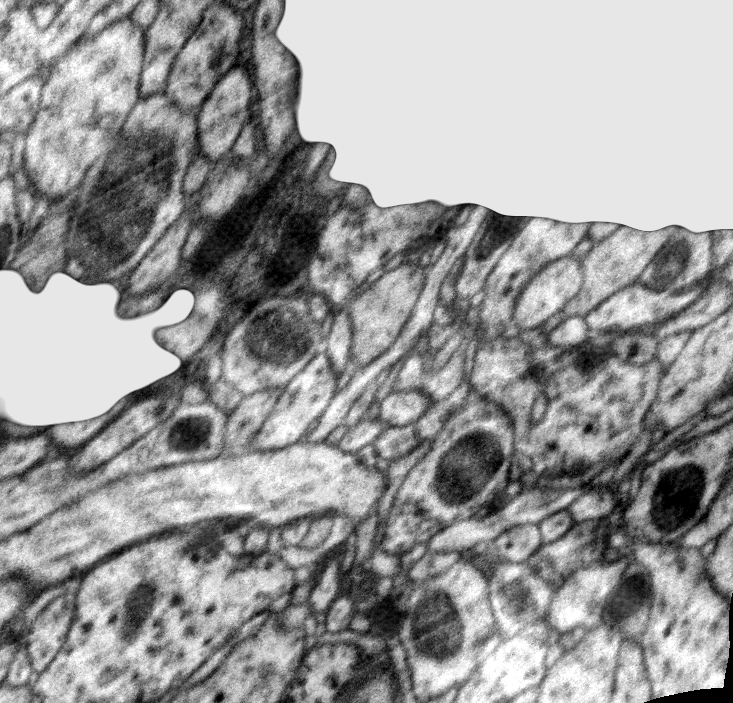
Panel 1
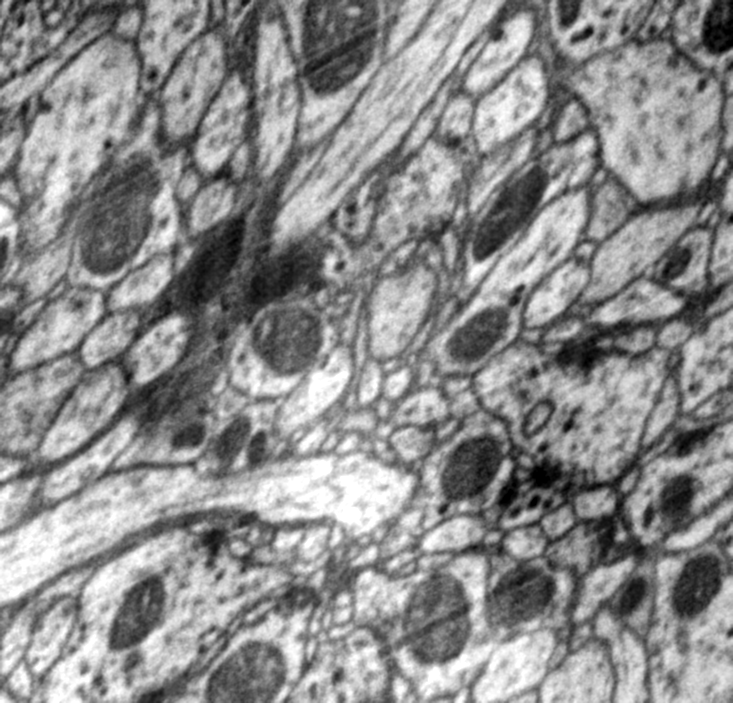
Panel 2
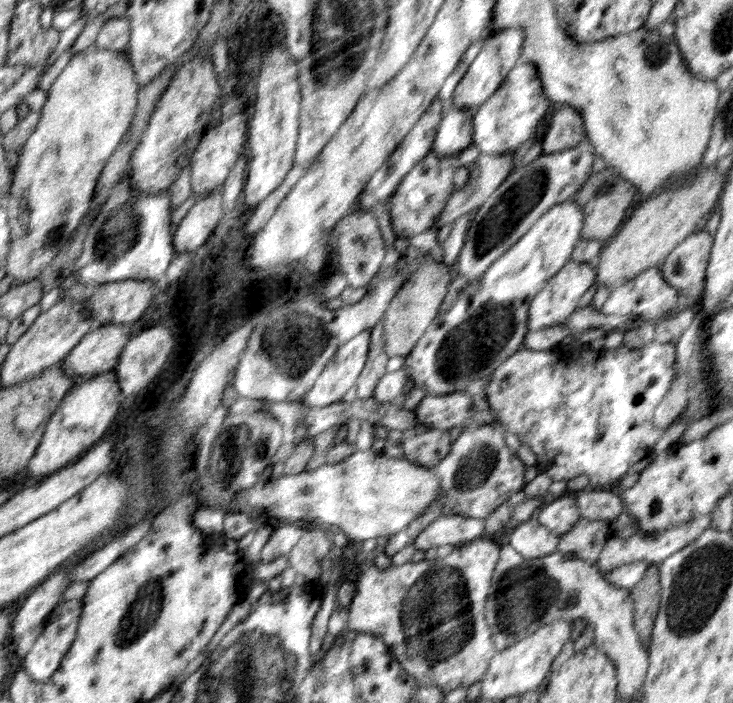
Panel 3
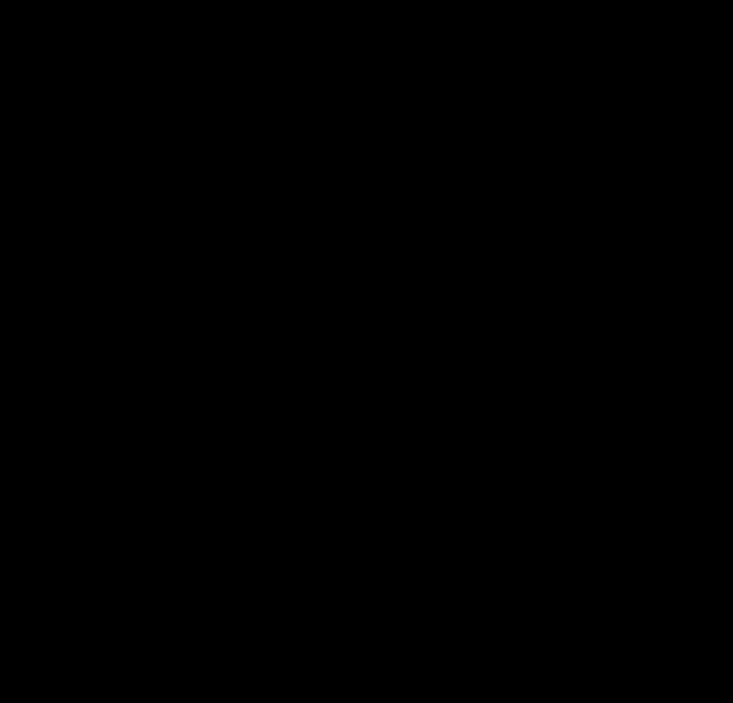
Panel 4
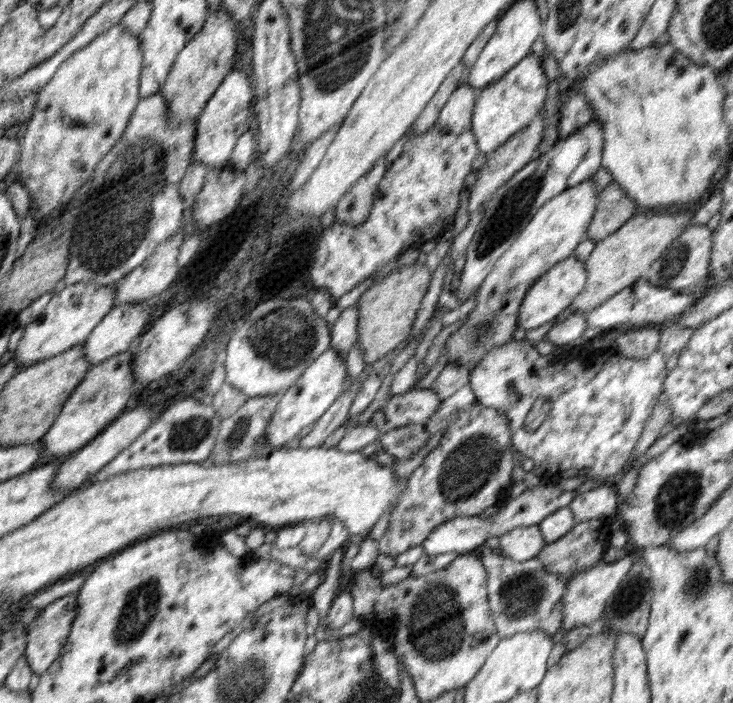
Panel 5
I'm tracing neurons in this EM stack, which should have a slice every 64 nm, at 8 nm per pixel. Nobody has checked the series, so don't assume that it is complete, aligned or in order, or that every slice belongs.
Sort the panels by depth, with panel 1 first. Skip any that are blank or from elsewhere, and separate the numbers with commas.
1, 5, 2, 3

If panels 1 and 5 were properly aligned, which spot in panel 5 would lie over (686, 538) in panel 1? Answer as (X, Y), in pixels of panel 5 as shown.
(686, 538)

